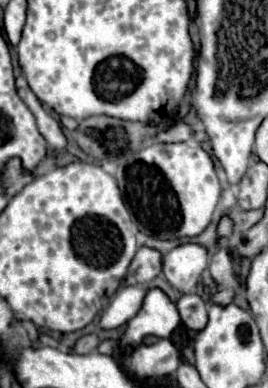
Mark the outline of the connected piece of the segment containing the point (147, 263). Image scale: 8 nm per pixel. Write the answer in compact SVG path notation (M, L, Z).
M142 246L130 268L128 268L128 284L148 284L162 272L162 252L156 248Z

